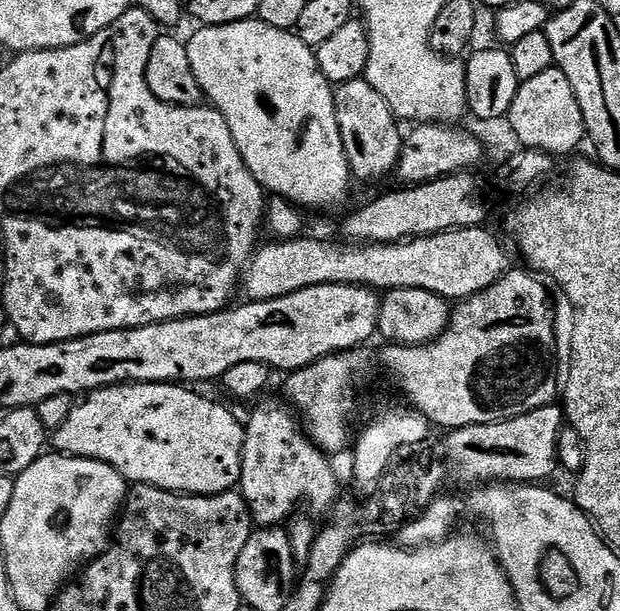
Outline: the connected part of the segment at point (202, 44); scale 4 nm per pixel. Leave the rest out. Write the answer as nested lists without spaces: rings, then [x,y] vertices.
[[[252,18],[225,26],[200,27],[186,41],[189,63],[204,97],[212,100],[214,111],[220,112],[237,142],[237,150],[249,166],[253,178],[272,197],[288,200],[300,210],[339,208],[351,192],[353,177],[345,158],[341,130],[337,130],[333,85],[317,66],[315,49],[310,48],[294,31],[274,28],[263,20]]]

